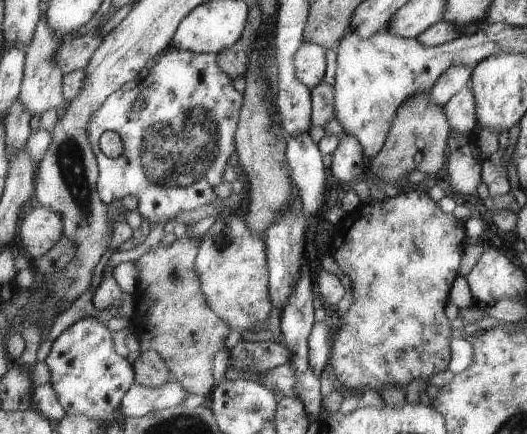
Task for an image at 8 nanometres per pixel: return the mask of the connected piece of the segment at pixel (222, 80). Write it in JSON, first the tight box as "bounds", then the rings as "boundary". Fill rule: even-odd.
{"bounds":[89,44,245,228],"boundary":[[[172,44],[166,48],[166,51],[160,56],[159,62],[153,66],[148,72],[148,75],[141,81],[138,81],[136,87],[130,91],[123,91],[119,89],[115,91],[104,103],[104,105],[93,115],[89,125],[90,141],[94,149],[95,156],[98,158],[100,175],[98,178],[98,191],[99,196],[103,199],[104,203],[112,205],[114,202],[121,201],[123,196],[134,196],[139,200],[139,212],[142,218],[148,220],[149,228],[157,228],[157,226],[163,226],[167,224],[169,220],[174,220],[175,216],[181,212],[181,210],[197,210],[199,206],[205,206],[205,204],[214,205],[214,200],[217,200],[217,194],[215,194],[215,188],[224,181],[224,174],[229,168],[229,158],[236,152],[236,138],[235,135],[238,132],[238,124],[242,112],[243,101],[245,94],[239,92],[233,82],[232,78],[222,69],[222,66],[218,66],[218,53],[192,53],[191,51],[181,50],[174,47]],[[107,131],[118,132],[123,139],[125,150],[123,156],[112,159],[109,158],[100,146],[100,138]]]}

